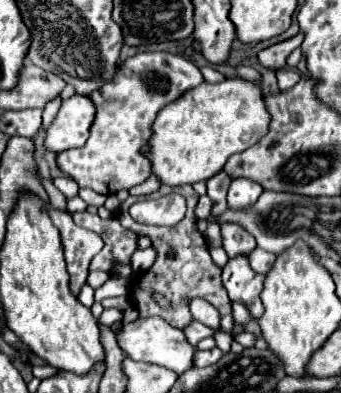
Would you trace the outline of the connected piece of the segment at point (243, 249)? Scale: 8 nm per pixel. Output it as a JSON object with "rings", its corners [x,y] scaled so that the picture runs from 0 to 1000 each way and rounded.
{"rings":[[[660,570],[660,580],[648,580],[648,595],[654,595],[654,631],[672,656],[730,651],[736,636],[748,631],[730,590],[695,580],[695,570]]]}

